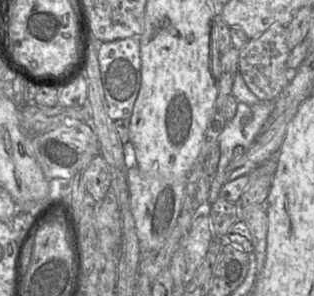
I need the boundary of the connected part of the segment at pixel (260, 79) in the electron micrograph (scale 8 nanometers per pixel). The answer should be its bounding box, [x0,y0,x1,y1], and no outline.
[238,24,297,101]

